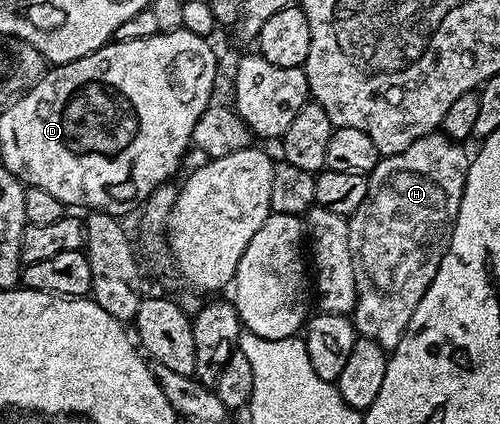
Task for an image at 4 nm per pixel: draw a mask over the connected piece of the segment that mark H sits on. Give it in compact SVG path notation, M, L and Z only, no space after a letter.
M436 131L428 133L424 138L420 138L416 142L412 142L412 146L408 146L408 150L400 150L400 154L381 157L368 177L370 185L368 186L365 204L361 204L353 216L349 217L350 249L354 251L354 262L358 267L358 296L354 300L354 311L352 313L354 331L358 336L363 336L372 342L376 342L381 348L392 350L400 342L408 322L412 322L412 314L416 314L416 306L420 306L420 298L424 298L428 286L432 286L432 278L436 278L436 270L440 266L443 254L446 253L446 247L450 244L450 235L458 217L460 198L464 194L464 186L466 185L472 159L471 153L469 151L466 153L462 148L465 147L461 143L451 140L449 136L441 131Z

